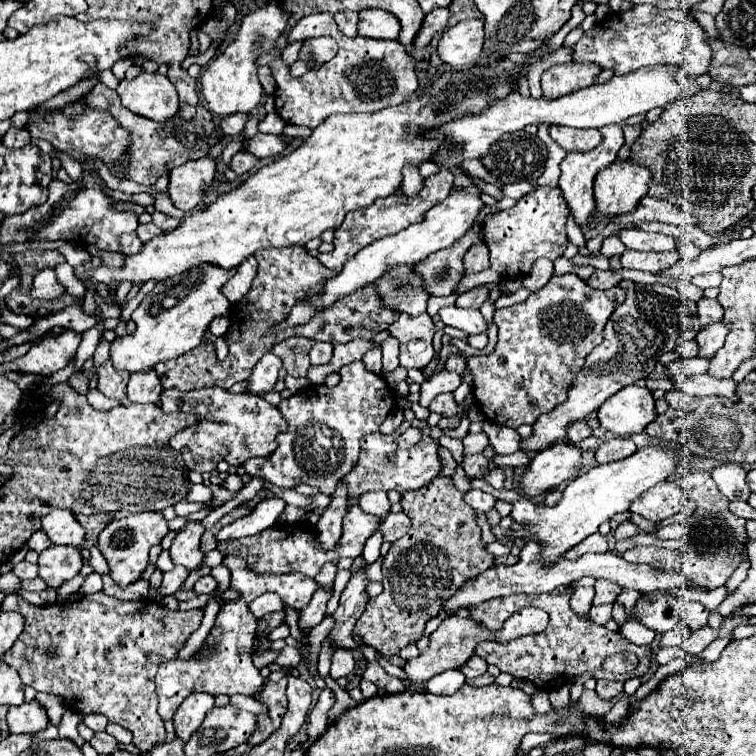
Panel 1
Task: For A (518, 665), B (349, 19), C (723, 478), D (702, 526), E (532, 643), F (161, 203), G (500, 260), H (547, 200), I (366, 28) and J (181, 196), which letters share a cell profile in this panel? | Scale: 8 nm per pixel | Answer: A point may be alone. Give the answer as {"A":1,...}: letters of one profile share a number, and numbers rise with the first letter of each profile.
{"A":1,"B":2,"C":3,"D":4,"E":1,"F":5,"G":6,"H":6,"I":7,"J":8}

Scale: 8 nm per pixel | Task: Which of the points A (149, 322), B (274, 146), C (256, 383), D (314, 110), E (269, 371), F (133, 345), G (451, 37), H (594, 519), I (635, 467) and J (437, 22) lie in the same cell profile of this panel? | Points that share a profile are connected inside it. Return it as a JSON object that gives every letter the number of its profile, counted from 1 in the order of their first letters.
{"A":1,"B":2,"C":3,"D":4,"E":3,"F":1,"G":5,"H":6,"I":6,"J":7}

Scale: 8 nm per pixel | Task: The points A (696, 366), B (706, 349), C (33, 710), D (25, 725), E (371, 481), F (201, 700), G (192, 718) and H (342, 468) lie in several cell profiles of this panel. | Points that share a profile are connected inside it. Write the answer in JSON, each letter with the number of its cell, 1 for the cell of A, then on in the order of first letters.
{"A":1,"B":2,"C":3,"D":3,"E":4,"F":5,"G":5,"H":6}

